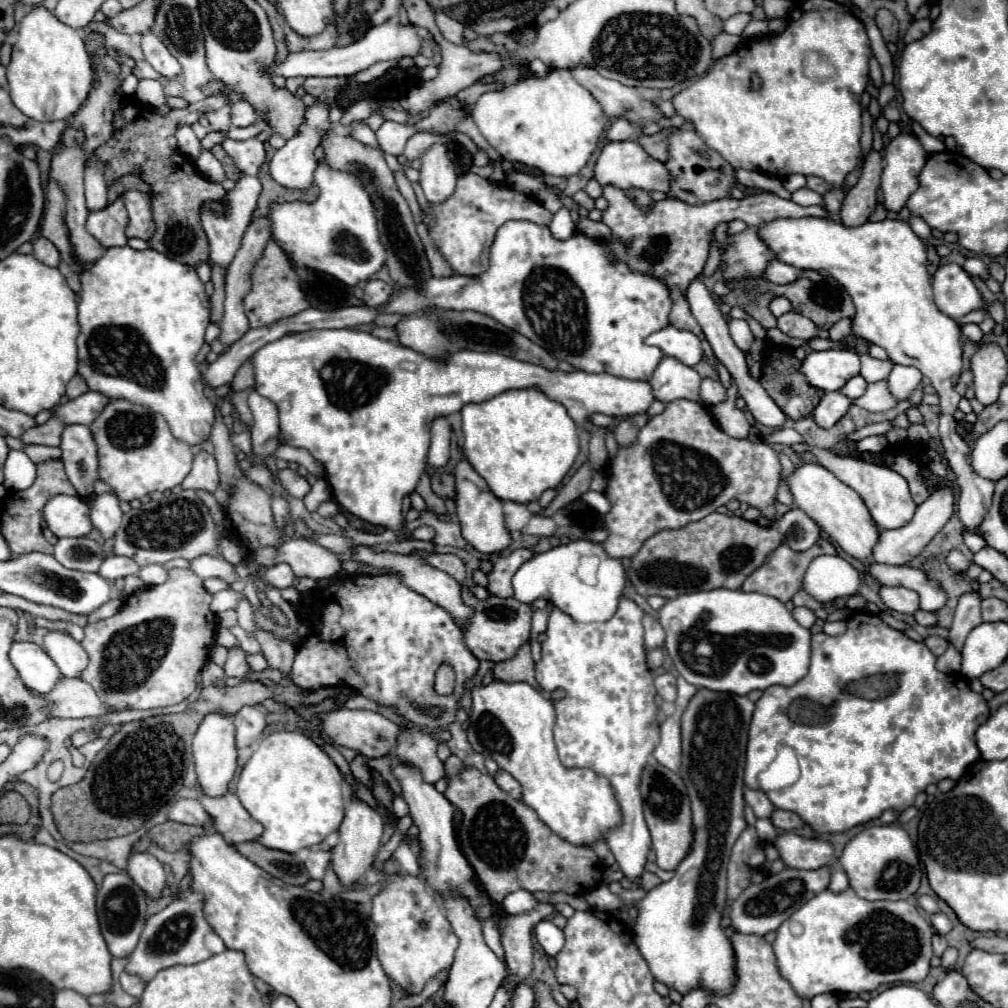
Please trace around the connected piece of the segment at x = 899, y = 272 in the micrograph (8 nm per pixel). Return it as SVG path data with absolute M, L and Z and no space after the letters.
M779 218L767 224L759 226L761 238L769 244L769 248L775 252L777 260L791 264L801 270L825 270L829 276L833 276L855 302L857 316L853 320L853 334L865 338L867 342L873 342L881 348L887 350L889 360L893 364L903 364L903 366L915 366L923 372L923 376L931 382L931 386L939 394L939 436L941 444L945 448L945 456L949 460L949 466L955 472L955 480L959 486L959 518L961 522L969 528L975 530L979 522L983 520L985 512L989 510L995 482L985 480L977 476L969 464L969 446L967 442L955 432L955 410L961 400L961 396L955 391L955 384L959 380L959 374L963 370L963 340L961 340L961 328L957 320L951 316L943 314L935 300L933 300L933 288L929 282L929 272L927 272L927 252L925 244L921 238L911 230L909 222L895 220L895 218L885 218L881 222L865 222L863 226L847 228L839 222L833 222L829 218Z

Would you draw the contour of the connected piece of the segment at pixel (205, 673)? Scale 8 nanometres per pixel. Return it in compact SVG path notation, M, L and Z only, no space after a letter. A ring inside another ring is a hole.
M207 662L205 668L201 670L201 684L203 684L203 686L209 686L209 684L213 684L217 678L223 678L223 668L219 668L219 666L213 664L213 662Z

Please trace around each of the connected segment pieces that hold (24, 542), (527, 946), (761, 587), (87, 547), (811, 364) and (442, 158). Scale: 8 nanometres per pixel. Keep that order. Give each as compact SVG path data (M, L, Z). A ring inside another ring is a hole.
M45 460L41 464L37 464L37 480L33 482L31 488L15 492L11 496L7 496L1 504L3 514L1 514L1 532L11 548L11 552L15 556L21 556L25 552L45 552L45 554L53 554L53 546L43 538L41 534L41 512L43 506L49 498L57 496L57 494L75 494L75 488L71 486L71 482L67 480L65 468L61 464L61 460Z
M539 904L533 912L519 916L505 916L503 928L503 950L507 964L507 982L511 986L521 984L533 972L533 938L531 930L537 922L555 912L553 904Z
M825 538L817 540L817 544L813 544L813 548L805 550L805 552L793 552L787 544L781 544L777 550L773 550L773 552L767 556L767 562L765 562L761 568L757 568L757 570L743 582L743 588L741 588L741 590L745 590L745 592L761 592L761 594L773 596L773 598L777 598L777 600L781 600L781 602L785 604L785 602L789 602L789 600L803 588L803 574L805 574L809 562L811 562L813 558L821 556L821 554L837 554L837 550L835 550L835 546L833 546L829 540L825 540Z
M59 538L53 556L65 568L81 572L97 572L103 562L101 544L89 538Z
M853 350L809 352L801 362L801 374L823 392L841 390L851 376L859 374L859 354Z
M435 144L421 156L421 188L429 204L441 204L455 192L457 174L447 158L447 148Z

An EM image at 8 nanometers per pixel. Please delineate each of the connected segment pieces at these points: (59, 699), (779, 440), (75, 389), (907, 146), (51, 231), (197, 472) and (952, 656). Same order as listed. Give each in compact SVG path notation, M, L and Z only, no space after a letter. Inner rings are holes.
M63 678L49 694L49 708L53 716L59 718L87 718L87 716L105 716L115 712L109 704L101 704L101 698L93 692L91 684L85 684L79 678Z
M781 428L769 436L763 436L763 442L767 442L767 444L789 444L791 446L791 444L801 442L801 434L793 432L791 428Z
M75 374L71 378L71 382L67 384L67 398L77 398L81 394L85 394L89 390L89 386L85 384L85 378L81 374Z
M899 134L885 148L885 168L881 176L883 204L891 212L905 208L909 196L917 190L919 172L925 166L927 152L921 148L915 136Z
M51 178L47 184L47 204L45 204L39 232L41 232L41 236L45 236L47 240L51 240L55 244L63 262L75 264L75 260L71 256L71 244L67 238L65 206L67 206L67 198L65 198L63 188L57 184L57 180Z
M201 450L195 456L193 470L189 472L189 476L185 478L185 482L181 486L183 488L191 488L191 490L215 492L215 488L219 486L219 470L217 470L215 458L211 454L207 454L207 452Z
M949 644L947 652L937 658L937 668L939 668L941 672L945 672L945 674L959 672L959 670L961 670L961 654L959 654L959 650Z

